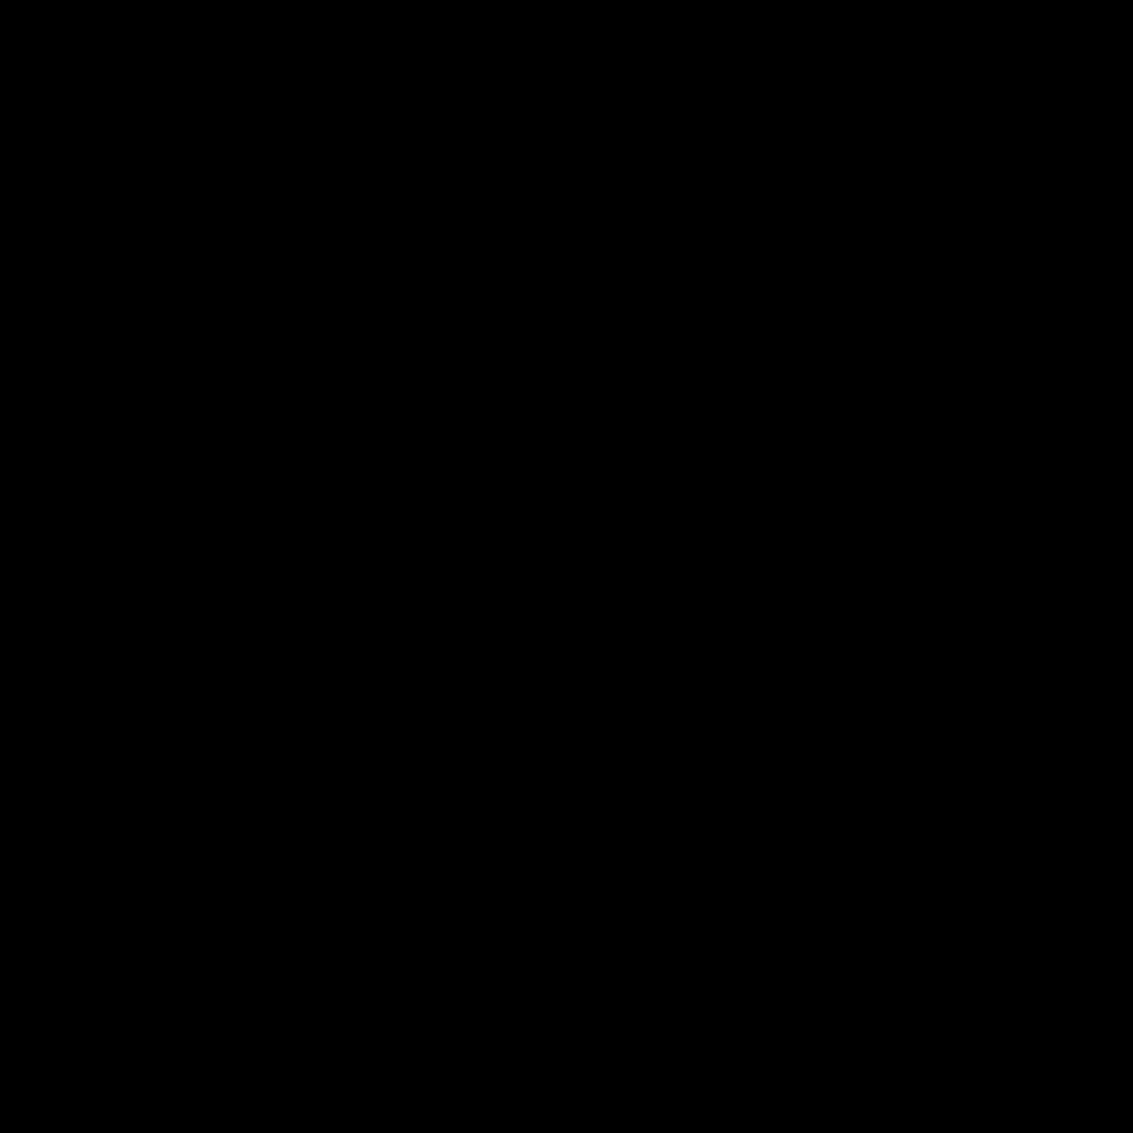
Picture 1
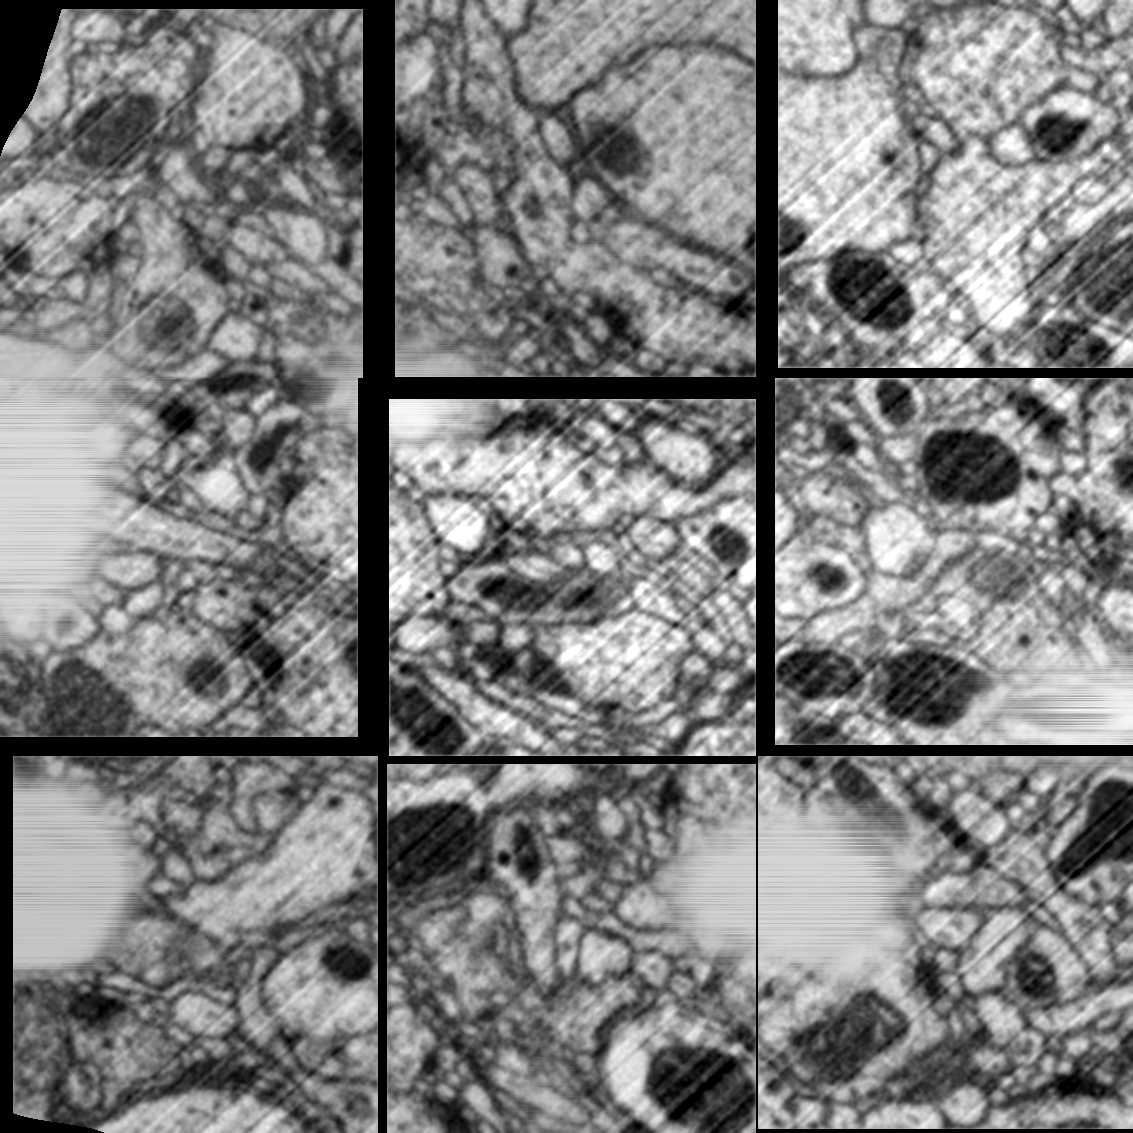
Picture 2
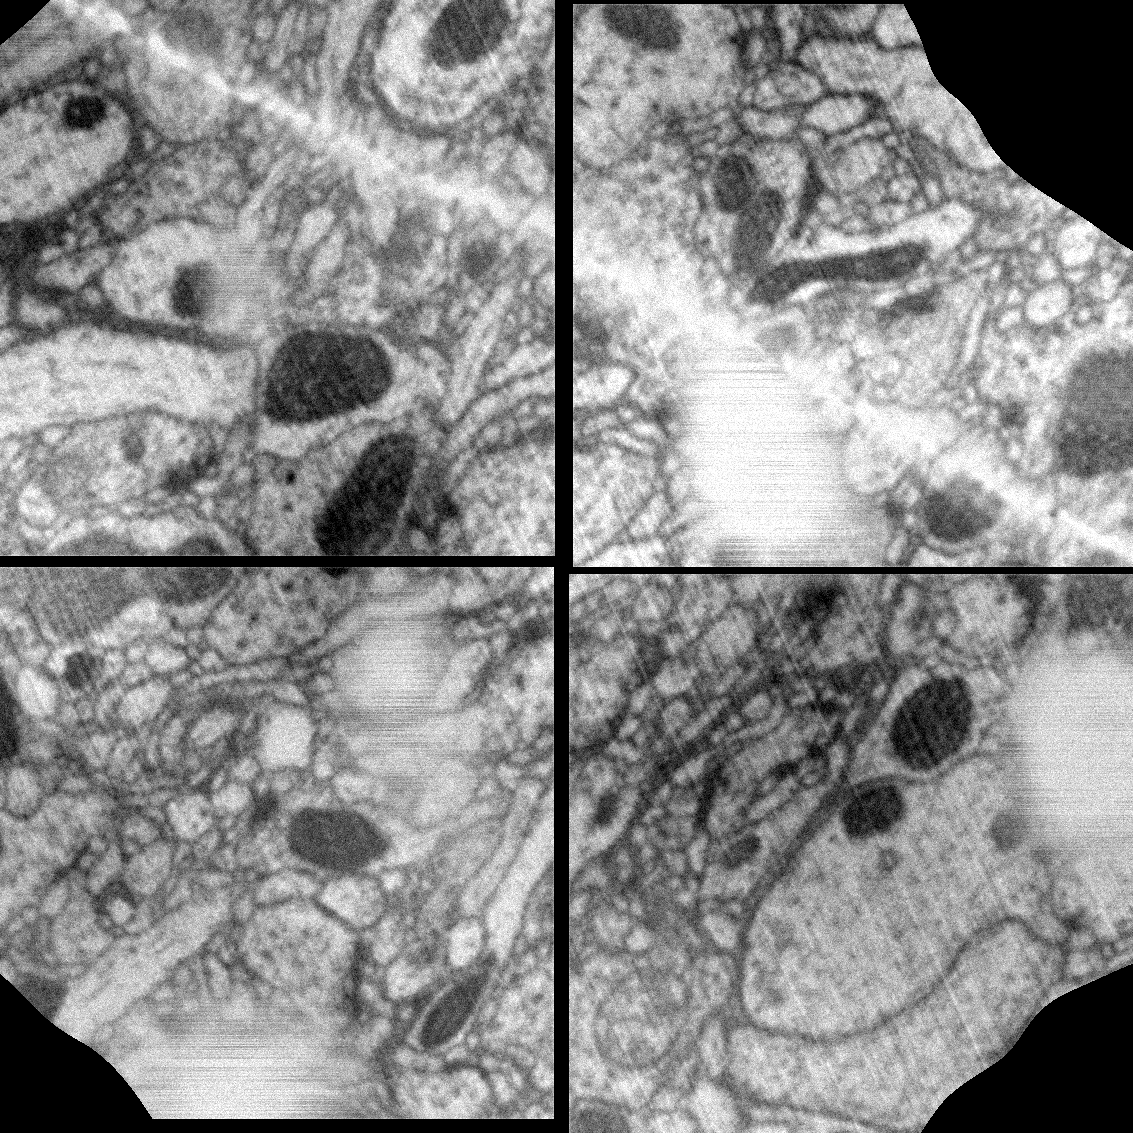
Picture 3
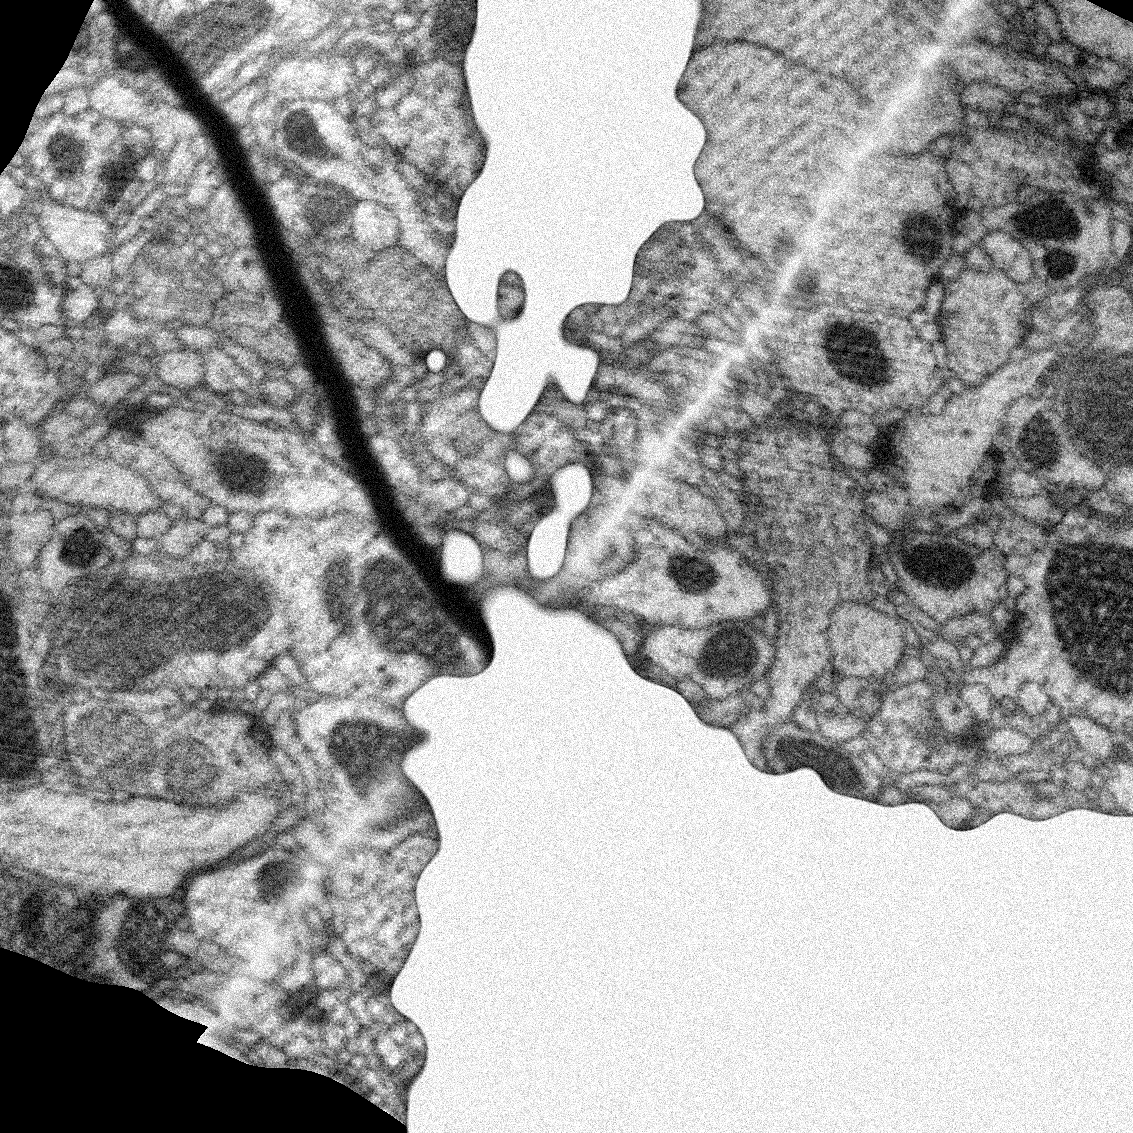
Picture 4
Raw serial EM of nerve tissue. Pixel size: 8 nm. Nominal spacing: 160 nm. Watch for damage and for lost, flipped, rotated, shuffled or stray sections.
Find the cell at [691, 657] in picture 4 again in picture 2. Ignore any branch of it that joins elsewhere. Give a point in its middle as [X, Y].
[800, 580]

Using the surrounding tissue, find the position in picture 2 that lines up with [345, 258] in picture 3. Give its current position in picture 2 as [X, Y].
[486, 937]

